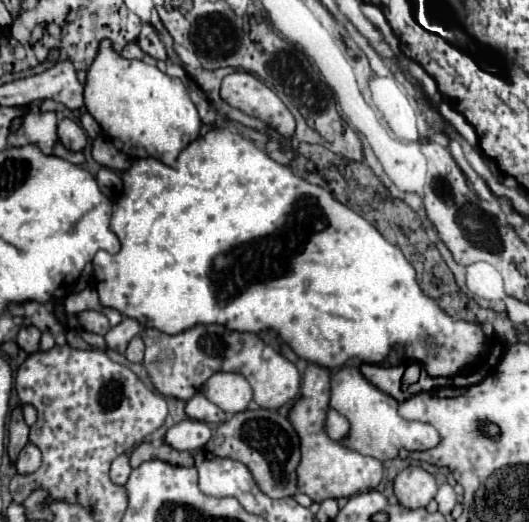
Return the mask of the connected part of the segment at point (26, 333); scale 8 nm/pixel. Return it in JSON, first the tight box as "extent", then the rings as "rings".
{"extent":[17,326,41,354],"rings":[[[33,326],[29,328],[21,328],[17,334],[17,344],[19,348],[23,348],[27,354],[39,352],[39,340],[41,340],[41,332]]]}

